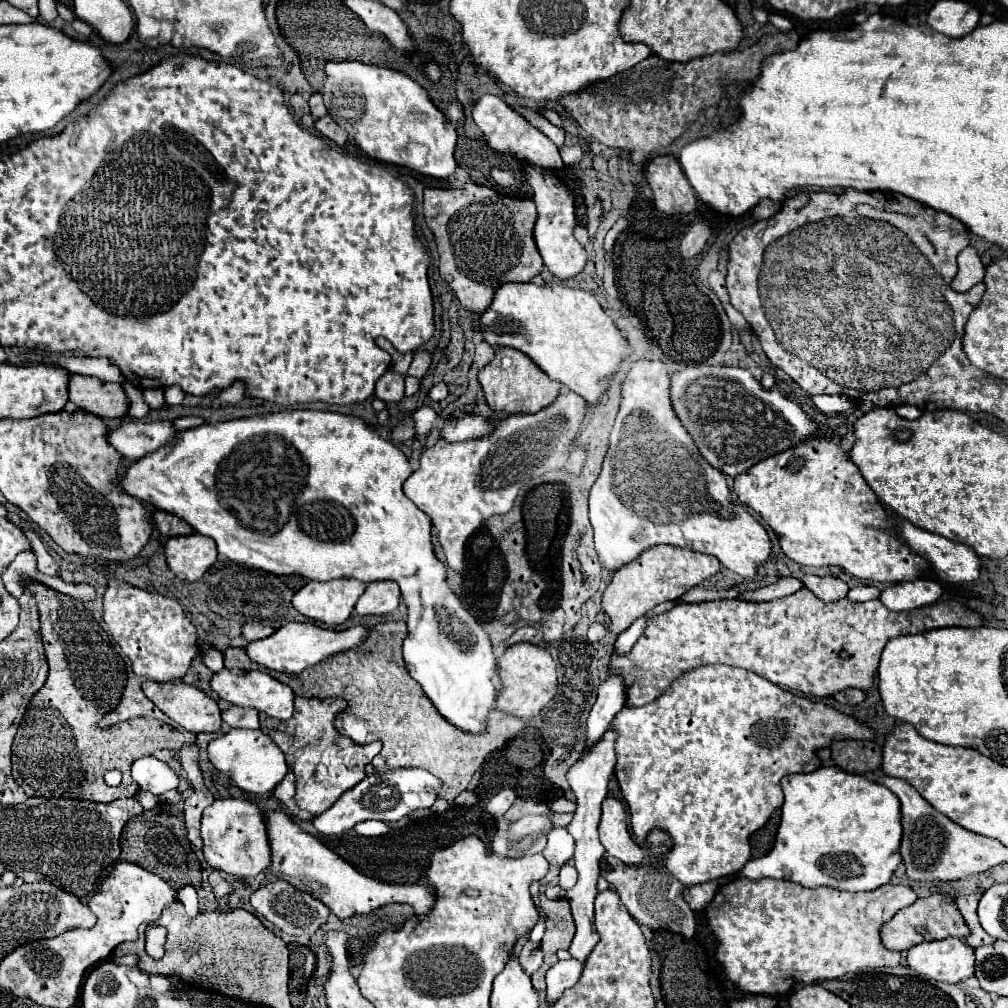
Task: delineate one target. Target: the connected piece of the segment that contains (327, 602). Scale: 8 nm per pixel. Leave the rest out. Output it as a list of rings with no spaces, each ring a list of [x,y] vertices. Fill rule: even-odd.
[[[333,579],[327,583],[309,581],[293,595],[293,607],[313,621],[341,625],[349,619],[363,591],[365,583],[355,579]]]

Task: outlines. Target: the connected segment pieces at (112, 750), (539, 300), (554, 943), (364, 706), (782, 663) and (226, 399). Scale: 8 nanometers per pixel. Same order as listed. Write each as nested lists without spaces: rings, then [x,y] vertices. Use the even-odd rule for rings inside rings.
[[[27,581],[27,589],[37,599],[49,677],[45,687],[31,699],[13,741],[15,781],[23,787],[27,797],[65,797],[95,803],[135,797],[139,785],[131,779],[131,763],[139,757],[153,755],[159,749],[181,749],[185,745],[183,733],[165,723],[165,739],[159,741],[103,741],[103,729],[89,723],[99,723],[119,705],[127,685],[125,661],[111,645],[99,621],[81,601],[33,581]],[[113,769],[123,775],[123,781],[117,787],[109,787],[103,779],[103,775]]]
[[[503,283],[495,289],[491,305],[475,319],[475,329],[481,331],[483,341],[491,347],[511,347],[523,351],[541,371],[551,379],[563,383],[589,403],[597,403],[603,391],[609,387],[613,375],[619,371],[623,357],[631,353],[621,331],[613,319],[603,311],[593,293],[581,289],[569,289],[563,285],[535,285],[535,283]]]
[[[541,893],[541,905],[547,913],[547,931],[545,931],[543,941],[541,941],[541,949],[545,955],[543,965],[533,973],[533,987],[537,991],[545,989],[545,973],[553,963],[557,963],[557,951],[569,949],[573,935],[575,935],[575,923],[573,923],[567,899],[549,901]]]
[[[405,621],[381,623],[379,631],[375,629],[367,641],[355,651],[347,653],[343,659],[329,657],[299,675],[275,673],[275,679],[287,683],[295,695],[303,697],[343,697],[347,701],[345,713],[347,723],[344,726],[343,716],[337,716],[335,727],[353,739],[355,743],[371,743],[373,739],[383,741],[383,749],[372,761],[375,769],[393,769],[399,765],[423,765],[427,771],[443,777],[447,789],[441,789],[439,797],[453,801],[461,791],[467,789],[473,773],[481,767],[485,757],[503,747],[515,735],[521,733],[525,721],[515,715],[507,715],[499,709],[491,711],[491,727],[481,735],[459,733],[453,725],[447,725],[435,707],[423,697],[419,683],[407,673],[405,661],[401,655],[401,645],[407,635]]]
[[[801,587],[793,595],[761,603],[743,599],[719,599],[719,601],[689,603],[689,605],[681,603],[675,605],[671,611],[653,617],[629,653],[625,655],[613,653],[609,661],[609,675],[611,677],[619,675],[623,679],[627,707],[641,707],[651,703],[655,697],[659,697],[659,693],[665,693],[667,685],[675,677],[679,677],[679,673],[709,663],[743,667],[769,679],[779,687],[799,691],[807,697],[831,697],[847,687],[855,687],[861,691],[871,689],[881,651],[885,643],[897,635],[911,635],[939,627],[981,627],[981,625],[983,617],[971,611],[969,607],[961,605],[959,601],[941,601],[913,611],[889,611],[879,599],[855,603],[845,597],[833,603],[823,603],[807,587]]]
[[[235,381],[229,389],[223,389],[219,399],[213,403],[213,407],[217,409],[221,403],[233,403],[233,405],[241,405],[245,399],[245,385],[241,381]]]

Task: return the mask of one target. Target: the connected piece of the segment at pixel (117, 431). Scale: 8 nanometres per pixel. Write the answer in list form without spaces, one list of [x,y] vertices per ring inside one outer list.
[[[123,421],[119,427],[111,427],[107,431],[107,441],[119,451],[123,453],[123,457],[127,461],[137,461],[143,455],[155,451],[157,447],[165,445],[167,441],[171,441],[171,437],[175,435],[173,423],[171,421]]]

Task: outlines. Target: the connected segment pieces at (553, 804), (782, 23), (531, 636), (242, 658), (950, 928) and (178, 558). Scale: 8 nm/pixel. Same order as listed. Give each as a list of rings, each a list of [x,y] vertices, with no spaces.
[[[559,797],[555,801],[549,801],[549,809],[553,813],[575,813],[575,803],[567,801],[565,797]]]
[[[771,13],[771,15],[769,15],[769,21],[771,21],[777,29],[781,29],[781,31],[789,31],[789,29],[793,27],[791,19],[789,19],[787,15],[783,15],[783,13]]]
[[[521,627],[521,629],[517,629],[517,631],[505,641],[505,647],[515,645],[515,643],[519,643],[519,641],[527,641],[527,643],[539,645],[539,643],[543,641],[543,635],[541,635],[541,631],[535,629],[535,627]]]
[[[231,647],[225,651],[225,667],[227,669],[233,669],[233,667],[239,667],[239,669],[247,669],[247,653],[245,653],[245,647]]]
[[[933,893],[929,897],[917,899],[913,905],[903,907],[885,927],[883,927],[883,945],[891,951],[907,951],[925,941],[939,941],[947,937],[963,939],[969,935],[969,927],[961,917],[955,899],[945,893]]]
[[[199,533],[171,537],[165,543],[165,559],[179,579],[195,583],[217,561],[217,545],[211,537],[203,537]]]

